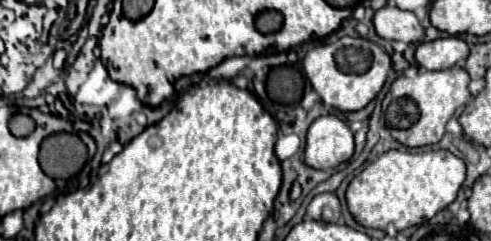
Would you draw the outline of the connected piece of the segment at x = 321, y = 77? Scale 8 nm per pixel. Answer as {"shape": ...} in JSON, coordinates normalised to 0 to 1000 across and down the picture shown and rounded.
{"shape":[[[697,154],[684,178],[652,178],[623,220],[615,278],[635,369],[652,394],[664,444],[688,461],[733,461],[741,452],[782,361],[794,295],[794,228],[766,178],[737,154]]]}

